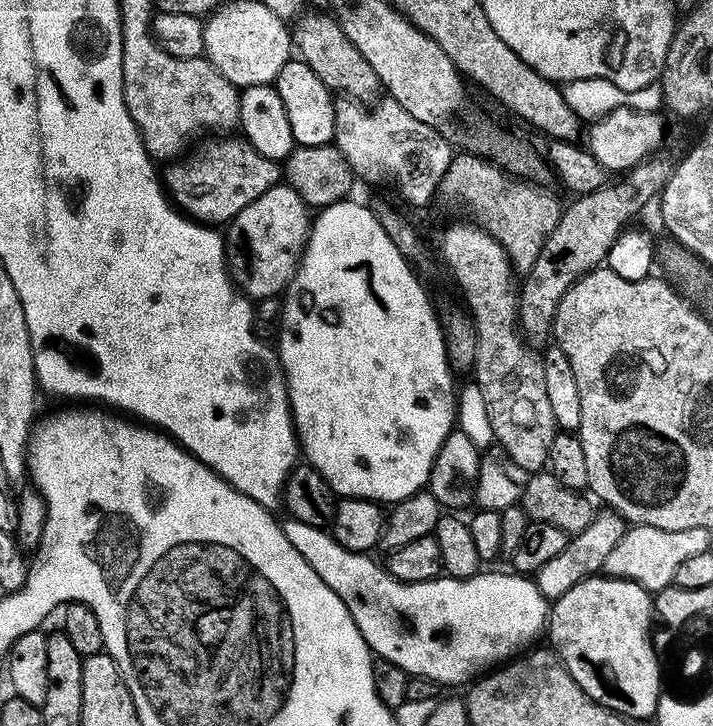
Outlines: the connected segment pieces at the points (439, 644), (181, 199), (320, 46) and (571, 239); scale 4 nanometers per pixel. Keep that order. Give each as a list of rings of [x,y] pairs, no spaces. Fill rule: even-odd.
[[[289,519],[287,523],[283,525],[286,538],[290,538],[294,550],[310,562],[314,574],[318,574],[318,578],[322,578],[322,582],[326,582],[326,586],[342,598],[368,647],[379,659],[394,662],[394,666],[407,672],[409,677],[425,676],[438,686],[467,685],[481,674],[511,661],[517,653],[529,647],[527,644],[539,632],[541,635],[545,631],[550,601],[540,593],[535,579],[527,575],[481,570],[465,580],[437,578],[407,584],[395,580],[377,561],[376,565],[371,555],[346,550],[346,546],[339,544],[331,531],[306,526],[306,522],[294,519]]]
[[[242,138],[210,139],[183,166],[180,162],[169,165],[164,173],[164,185],[173,203],[185,215],[200,223],[226,224],[259,195],[281,183],[283,169],[277,161],[258,155]]]
[[[326,12],[303,13],[293,25],[293,47],[308,66],[321,78],[329,91],[346,95],[363,105],[373,105],[382,96],[383,88],[370,62],[362,58],[334,16]]]
[[[660,154],[653,155],[643,163],[628,169],[621,175],[620,180],[596,188],[592,192],[581,193],[574,198],[574,202],[561,211],[558,225],[550,234],[550,238],[543,244],[539,257],[535,260],[531,270],[525,273],[521,286],[519,287],[519,314],[517,316],[519,325],[523,333],[532,340],[534,338],[542,338],[551,333],[552,320],[556,316],[558,302],[565,296],[566,290],[570,288],[574,281],[580,279],[585,273],[591,271],[594,267],[599,267],[606,259],[610,246],[616,241],[620,233],[631,216],[640,213],[650,202],[660,195],[665,185],[668,184],[669,178],[672,176],[674,164],[666,158],[660,157]]]

